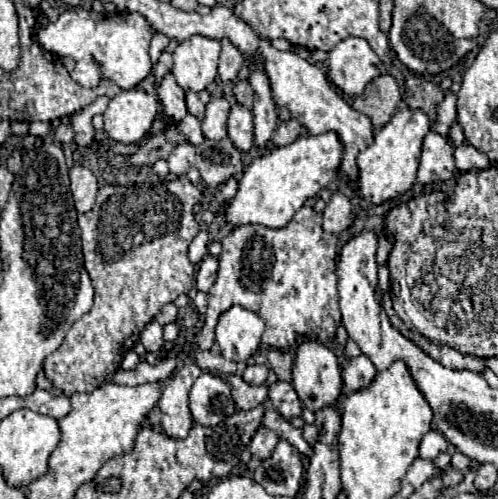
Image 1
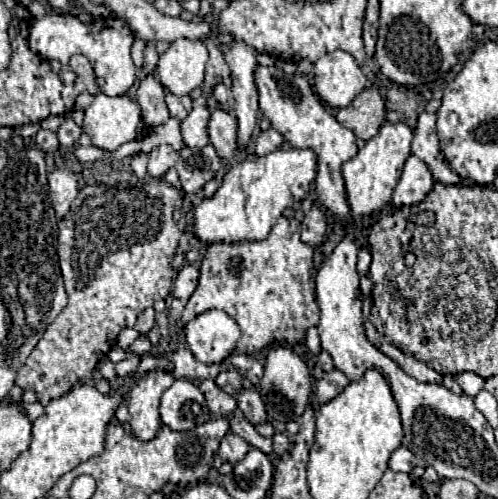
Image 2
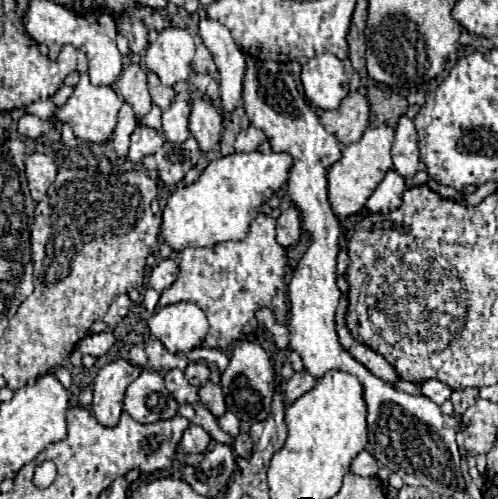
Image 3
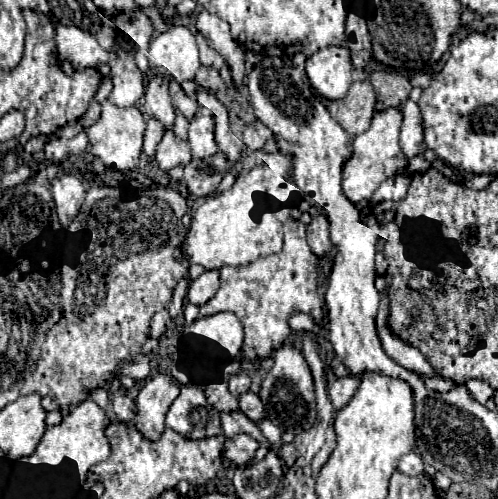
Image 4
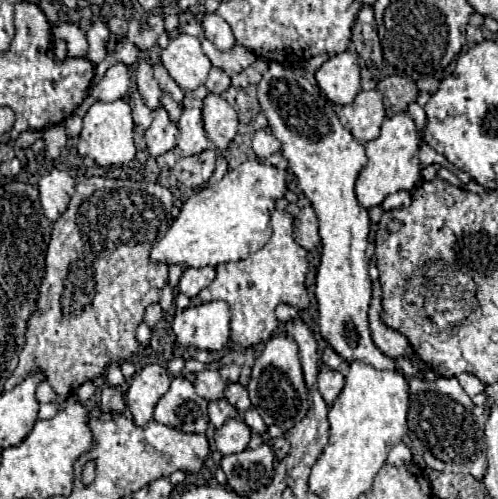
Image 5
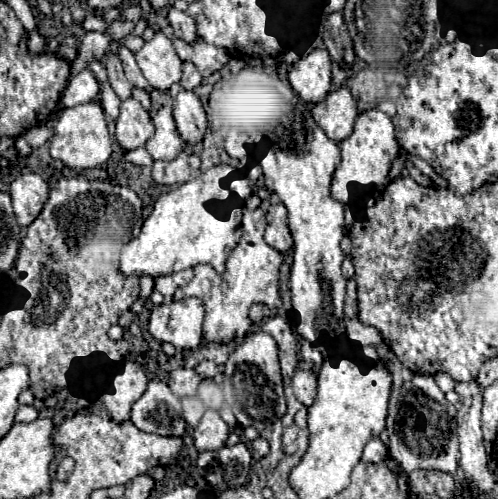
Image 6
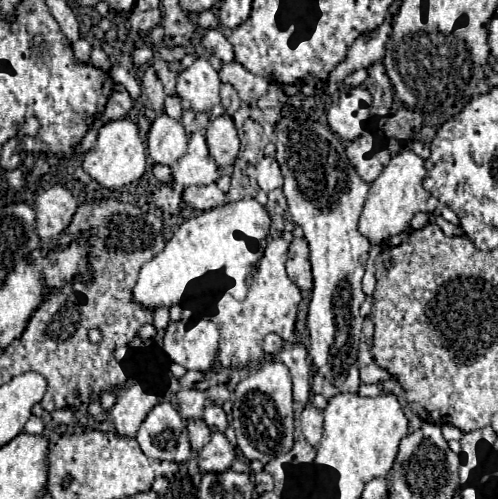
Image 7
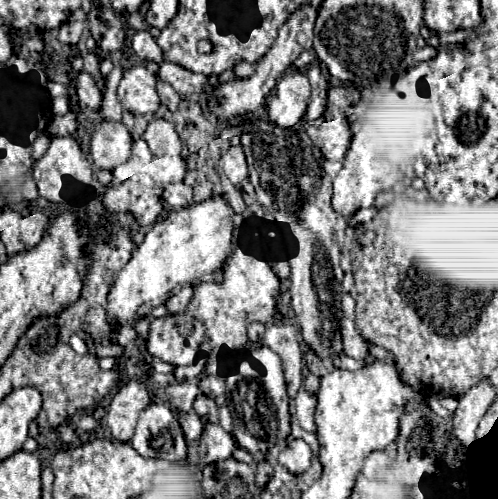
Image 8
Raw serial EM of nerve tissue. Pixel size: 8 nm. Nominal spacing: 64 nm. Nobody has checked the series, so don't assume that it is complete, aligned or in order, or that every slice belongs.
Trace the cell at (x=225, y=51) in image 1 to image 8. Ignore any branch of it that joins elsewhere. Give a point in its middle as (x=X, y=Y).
(x=188, y=84)

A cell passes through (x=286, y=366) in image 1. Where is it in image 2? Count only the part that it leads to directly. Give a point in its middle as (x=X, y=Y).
(x=250, y=367)

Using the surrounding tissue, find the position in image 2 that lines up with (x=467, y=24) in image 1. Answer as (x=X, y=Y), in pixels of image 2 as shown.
(x=453, y=41)

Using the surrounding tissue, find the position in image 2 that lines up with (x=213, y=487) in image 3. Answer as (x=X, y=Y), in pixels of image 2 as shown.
(x=252, y=491)

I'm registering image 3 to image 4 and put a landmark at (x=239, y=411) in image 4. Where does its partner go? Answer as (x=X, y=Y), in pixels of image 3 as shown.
(x=195, y=399)

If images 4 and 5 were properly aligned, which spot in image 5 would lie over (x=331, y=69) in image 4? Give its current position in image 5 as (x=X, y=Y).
(x=341, y=76)

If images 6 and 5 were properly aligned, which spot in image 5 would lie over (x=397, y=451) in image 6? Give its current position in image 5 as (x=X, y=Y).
(x=420, y=453)

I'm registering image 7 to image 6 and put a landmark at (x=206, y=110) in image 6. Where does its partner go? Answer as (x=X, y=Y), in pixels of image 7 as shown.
(x=241, y=139)

